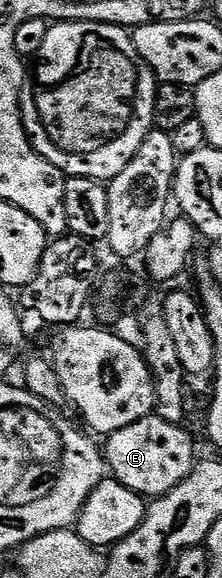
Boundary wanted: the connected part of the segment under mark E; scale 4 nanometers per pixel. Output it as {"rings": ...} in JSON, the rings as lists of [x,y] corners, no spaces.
{"rings":[[[152,415],[110,434],[106,438],[107,449],[105,445],[105,465],[110,476],[144,499],[163,497],[173,491],[197,464],[195,441],[183,429],[182,424]]]}

